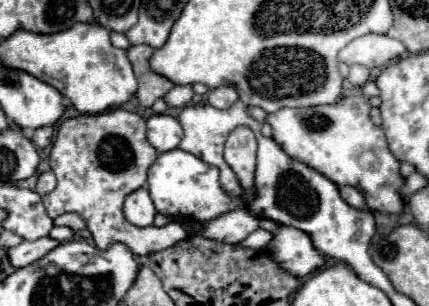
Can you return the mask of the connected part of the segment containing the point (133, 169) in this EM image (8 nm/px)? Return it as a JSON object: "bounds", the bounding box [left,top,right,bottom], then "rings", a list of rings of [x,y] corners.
{"bounds":[42,108,202,256],"rings":[[[116,108],[64,120],[50,152],[50,166],[58,184],[50,194],[42,196],[44,208],[50,218],[64,212],[78,212],[88,222],[88,230],[100,250],[108,250],[116,242],[126,244],[136,256],[166,250],[194,234],[202,224],[172,220],[168,228],[138,228],[122,214],[124,198],[146,186],[146,172],[156,158],[158,152],[146,140],[146,120],[134,112]]]}

